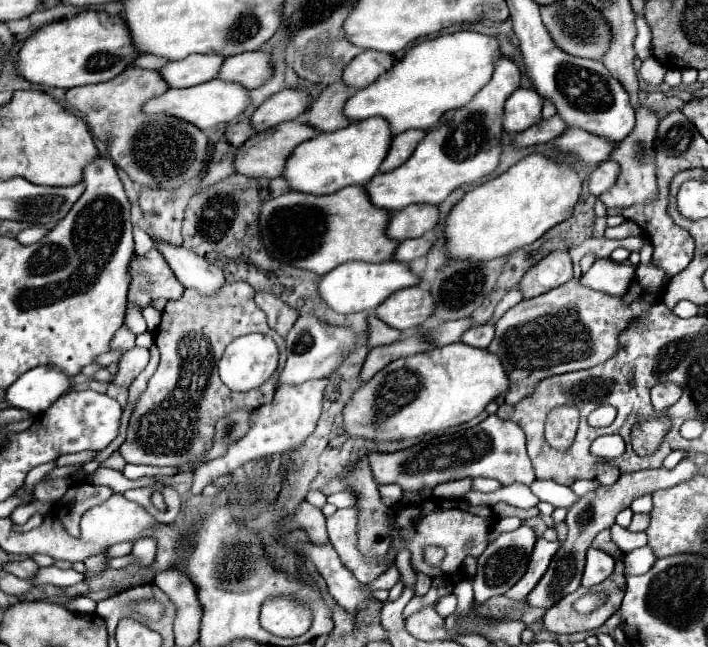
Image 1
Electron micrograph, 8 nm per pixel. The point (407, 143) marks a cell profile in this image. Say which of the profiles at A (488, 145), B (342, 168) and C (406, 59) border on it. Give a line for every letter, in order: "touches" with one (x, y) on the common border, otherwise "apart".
A: touches (407, 158)
B: touches (386, 154)
C: touches (408, 129)

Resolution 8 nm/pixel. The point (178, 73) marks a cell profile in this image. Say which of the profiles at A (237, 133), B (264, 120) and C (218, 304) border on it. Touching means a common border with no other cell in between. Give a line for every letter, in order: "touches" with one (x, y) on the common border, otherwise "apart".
A: apart
B: apart
C: apart

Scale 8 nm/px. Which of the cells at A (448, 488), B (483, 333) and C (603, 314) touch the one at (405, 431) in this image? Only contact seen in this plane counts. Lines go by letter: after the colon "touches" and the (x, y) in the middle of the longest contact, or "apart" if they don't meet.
A: apart
B: touches (473, 346)
C: touches (504, 372)

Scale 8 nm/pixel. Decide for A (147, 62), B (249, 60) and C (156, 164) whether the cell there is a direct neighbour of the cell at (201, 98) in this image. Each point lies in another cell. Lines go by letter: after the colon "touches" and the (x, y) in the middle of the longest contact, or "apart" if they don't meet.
A: apart
B: touches (232, 82)
C: touches (169, 114)

